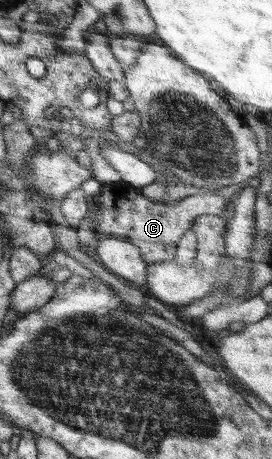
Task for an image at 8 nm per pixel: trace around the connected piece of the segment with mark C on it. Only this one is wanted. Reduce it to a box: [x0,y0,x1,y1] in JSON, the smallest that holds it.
[86,180,233,265]

